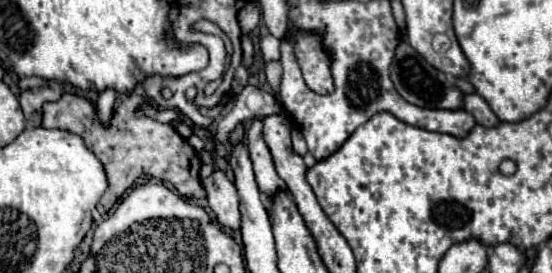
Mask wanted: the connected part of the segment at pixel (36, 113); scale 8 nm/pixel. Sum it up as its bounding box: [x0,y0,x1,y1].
[20,88,62,128]

